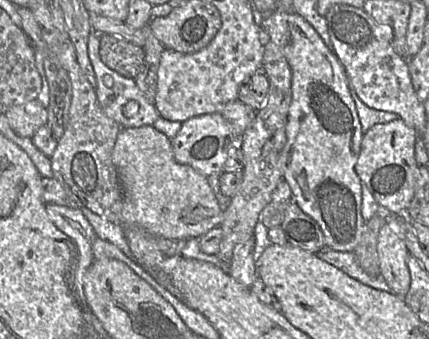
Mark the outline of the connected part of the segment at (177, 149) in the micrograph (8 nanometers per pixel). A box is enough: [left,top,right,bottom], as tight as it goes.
[172,113,240,178]

